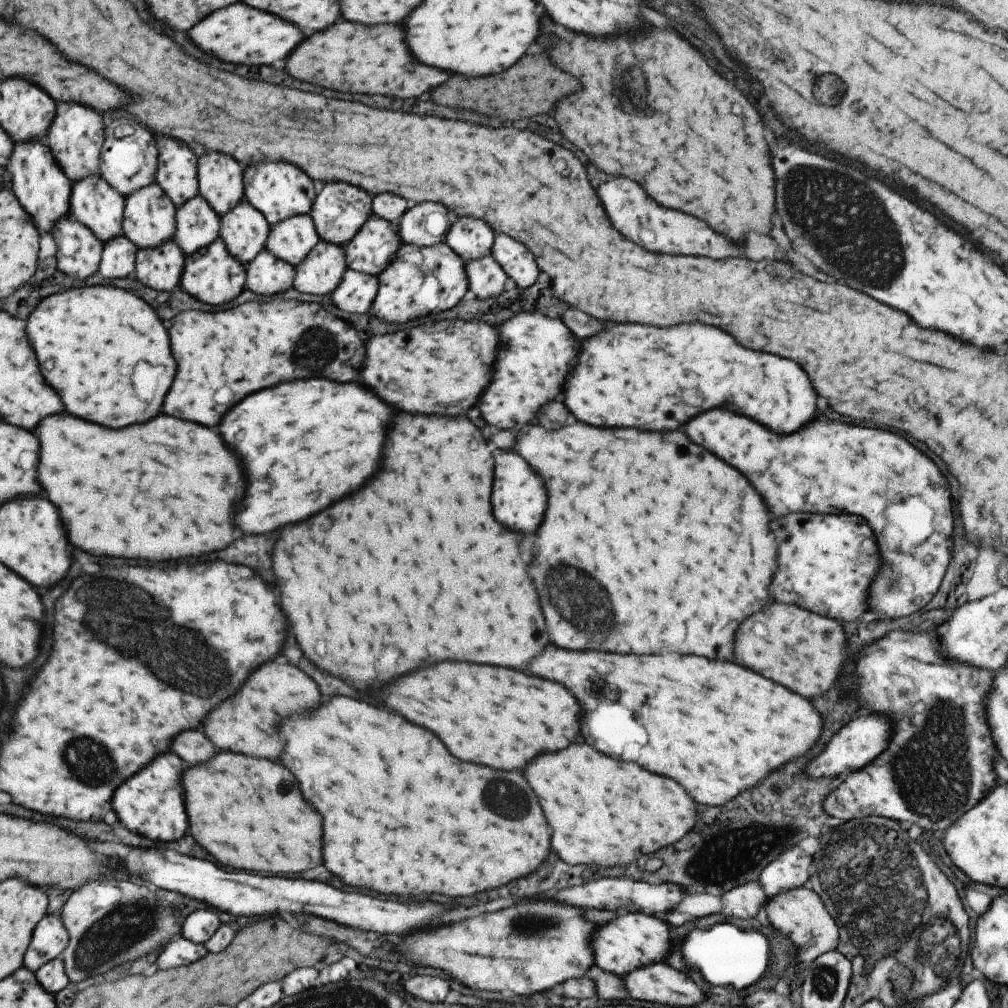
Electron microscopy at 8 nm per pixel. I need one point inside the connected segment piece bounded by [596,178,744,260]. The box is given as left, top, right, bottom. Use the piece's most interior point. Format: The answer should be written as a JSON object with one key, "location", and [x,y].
{"location":[633,212]}

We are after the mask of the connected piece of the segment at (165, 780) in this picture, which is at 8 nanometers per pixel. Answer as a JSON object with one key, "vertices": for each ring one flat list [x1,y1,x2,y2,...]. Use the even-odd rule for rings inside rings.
{"vertices":[[164,754,152,760,138,774,125,780,115,788,112,806,116,820,126,824,130,832,142,834,150,840,172,842,180,840,188,830,188,816,184,808,184,790,182,790,182,770,188,768,176,754]]}

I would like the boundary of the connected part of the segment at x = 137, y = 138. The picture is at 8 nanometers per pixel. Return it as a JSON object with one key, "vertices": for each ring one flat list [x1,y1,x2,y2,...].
{"vertices":[[108,117,105,127,105,141,101,150,100,176,115,188,124,198,132,193,138,192,141,188,147,187,155,182,156,171,159,166,157,149,157,138,150,134,146,128,142,128,132,118,118,118,108,126]]}

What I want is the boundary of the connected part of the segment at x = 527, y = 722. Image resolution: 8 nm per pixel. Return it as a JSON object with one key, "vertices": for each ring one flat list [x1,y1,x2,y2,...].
{"vertices":[[440,662,436,668,418,670,396,680,392,686,380,694,388,706,400,712,406,720,420,724,446,744,446,748,464,762,484,764,496,770,524,770,542,752,558,752,570,746,580,732,580,706,578,700,562,686,538,676,528,676,524,672,496,668,496,666,478,666,478,664,460,664,460,662]]}

